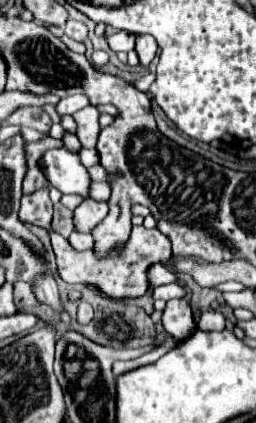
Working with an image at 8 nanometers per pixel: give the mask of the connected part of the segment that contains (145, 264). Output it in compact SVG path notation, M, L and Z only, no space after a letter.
M134 226L130 238L122 246L122 254L112 254L112 256L106 256L106 258L96 256L94 250L82 250L82 252L74 250L72 244L60 234L50 232L50 238L52 238L54 254L56 254L58 274L64 282L68 282L68 284L92 284L100 292L104 292L106 296L112 296L112 298L144 296L148 292L148 280L146 280L148 268L152 264L162 262L162 260L172 256L170 240L158 228L148 230L144 226Z

